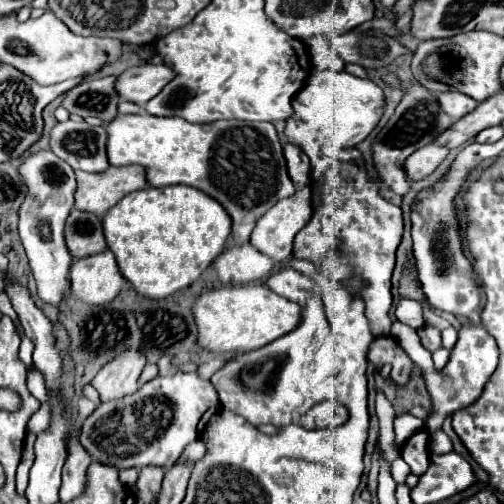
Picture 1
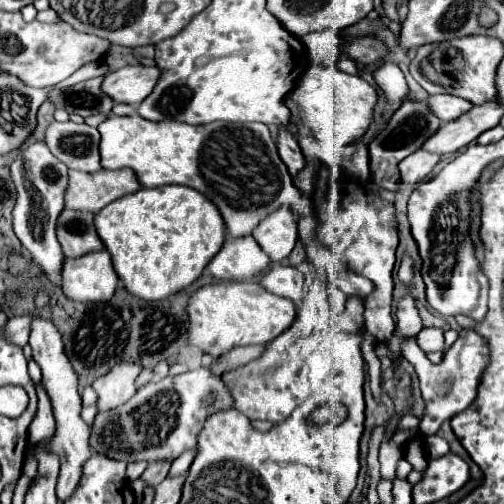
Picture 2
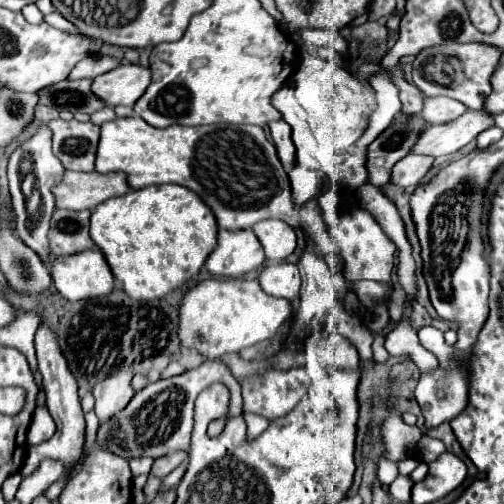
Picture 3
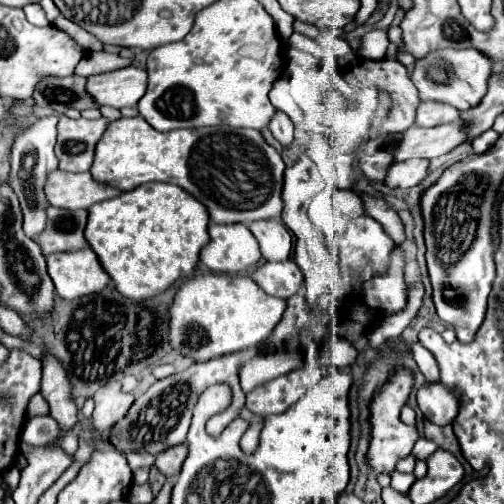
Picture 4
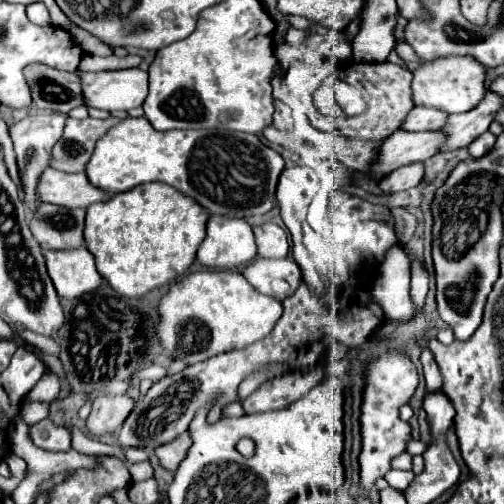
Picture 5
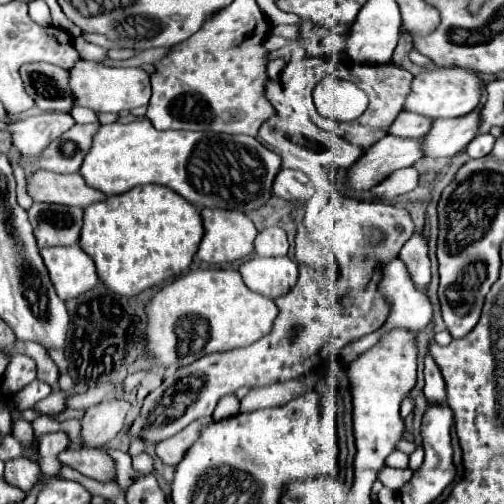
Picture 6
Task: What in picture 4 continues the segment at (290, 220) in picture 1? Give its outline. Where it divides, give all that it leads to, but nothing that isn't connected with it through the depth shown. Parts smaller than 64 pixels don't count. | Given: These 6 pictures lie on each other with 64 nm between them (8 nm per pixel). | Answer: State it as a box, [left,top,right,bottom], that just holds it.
[248,220,292,260]

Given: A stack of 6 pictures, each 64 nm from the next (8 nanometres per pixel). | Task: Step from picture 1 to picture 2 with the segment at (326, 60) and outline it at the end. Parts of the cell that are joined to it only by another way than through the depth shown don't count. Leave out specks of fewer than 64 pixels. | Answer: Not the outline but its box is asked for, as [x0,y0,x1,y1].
[302,30,338,66]

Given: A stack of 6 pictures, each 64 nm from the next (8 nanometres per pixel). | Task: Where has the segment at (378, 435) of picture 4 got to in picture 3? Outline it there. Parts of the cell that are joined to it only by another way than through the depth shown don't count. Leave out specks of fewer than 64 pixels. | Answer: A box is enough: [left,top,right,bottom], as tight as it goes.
[382,414,422,462]

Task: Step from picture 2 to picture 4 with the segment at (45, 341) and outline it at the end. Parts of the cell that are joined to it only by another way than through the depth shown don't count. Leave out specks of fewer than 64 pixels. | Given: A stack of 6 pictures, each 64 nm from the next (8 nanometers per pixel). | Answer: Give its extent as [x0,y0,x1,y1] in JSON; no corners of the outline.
[42,358,78,432]

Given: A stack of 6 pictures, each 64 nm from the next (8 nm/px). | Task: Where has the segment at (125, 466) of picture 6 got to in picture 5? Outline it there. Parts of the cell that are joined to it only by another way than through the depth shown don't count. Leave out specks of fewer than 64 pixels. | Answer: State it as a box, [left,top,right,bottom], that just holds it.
[72,426,124,458]

